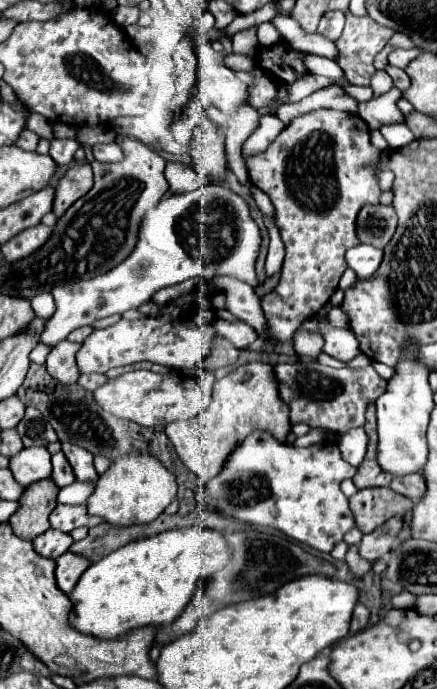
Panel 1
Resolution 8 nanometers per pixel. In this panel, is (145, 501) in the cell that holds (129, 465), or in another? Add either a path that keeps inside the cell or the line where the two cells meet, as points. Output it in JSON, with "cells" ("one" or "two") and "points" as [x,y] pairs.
{"cells":"one","points":[[141,489],[152,499]]}

